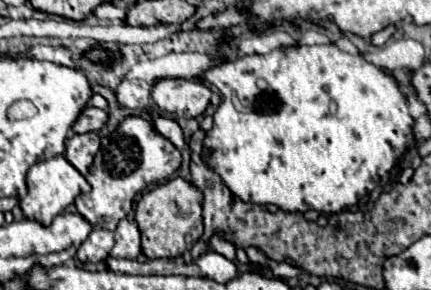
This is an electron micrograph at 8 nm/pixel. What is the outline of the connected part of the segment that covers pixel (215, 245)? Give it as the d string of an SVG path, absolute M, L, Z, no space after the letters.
M214 236L214 238L210 240L210 250L222 254L224 258L228 258L228 260L232 260L232 262L236 260L236 248L234 248L230 242L226 242L226 240L218 238L218 236Z

